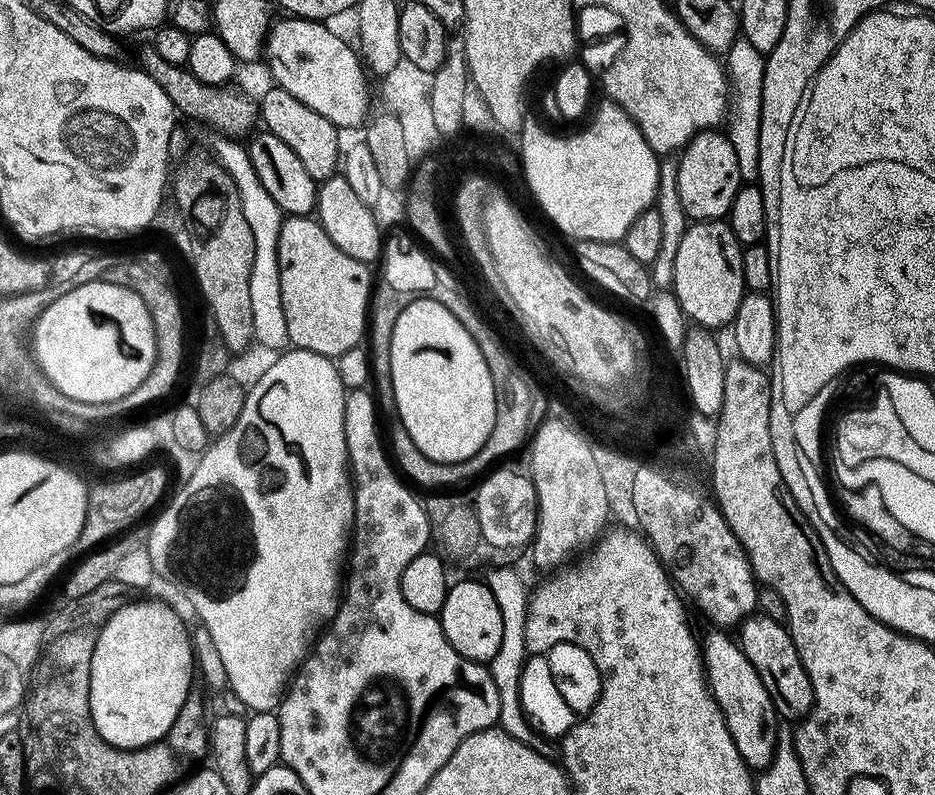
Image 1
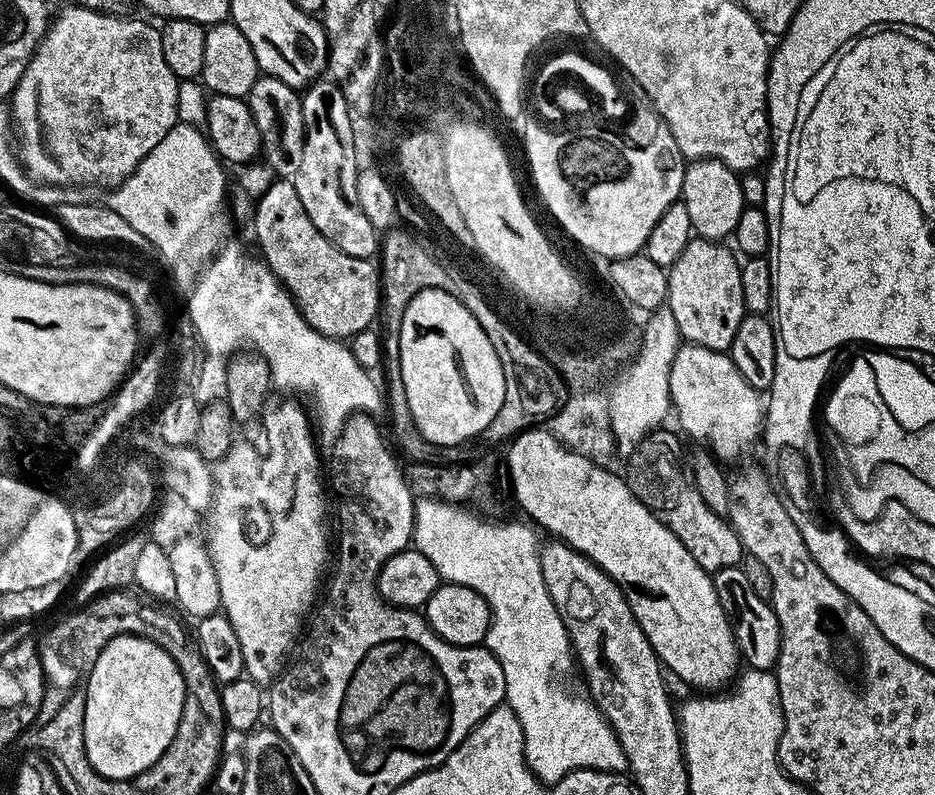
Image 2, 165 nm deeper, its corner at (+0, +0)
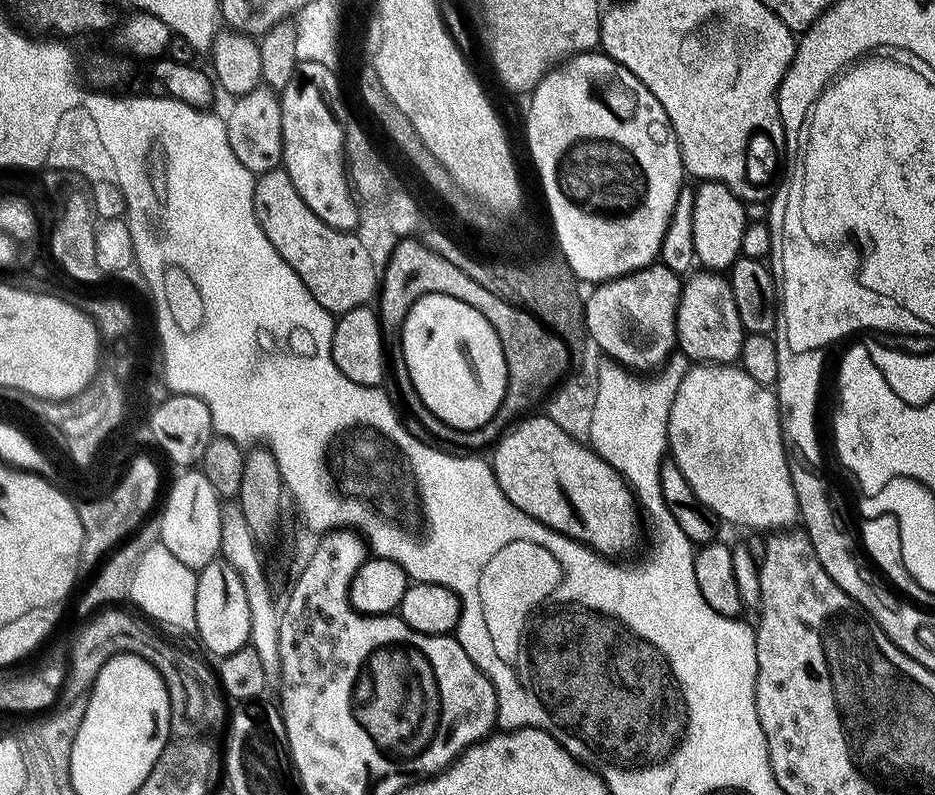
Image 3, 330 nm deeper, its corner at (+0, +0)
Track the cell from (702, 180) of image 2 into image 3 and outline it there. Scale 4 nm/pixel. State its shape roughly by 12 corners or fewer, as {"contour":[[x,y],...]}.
{"contour":[[713,180],[694,188],[696,264],[741,257],[745,201]]}

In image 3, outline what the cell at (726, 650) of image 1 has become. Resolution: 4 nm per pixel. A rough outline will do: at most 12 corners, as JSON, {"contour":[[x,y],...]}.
{"contour":[[547,414],[490,456],[506,498],[601,556],[640,536],[637,497]]}

